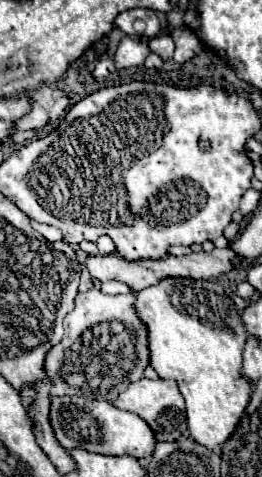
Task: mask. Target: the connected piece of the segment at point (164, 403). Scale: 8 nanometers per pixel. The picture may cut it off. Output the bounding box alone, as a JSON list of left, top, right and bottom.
[113,379,187,441]

